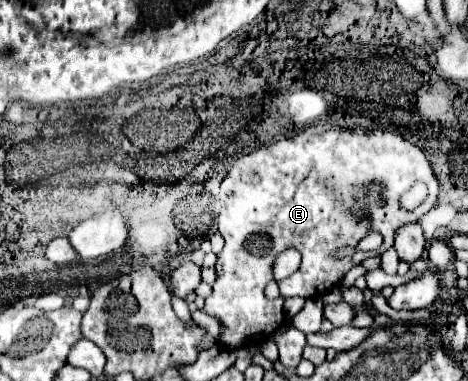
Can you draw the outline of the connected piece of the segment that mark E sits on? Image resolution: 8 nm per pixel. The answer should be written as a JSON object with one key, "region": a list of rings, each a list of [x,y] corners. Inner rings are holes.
{"region":[[[316,125],[292,139],[282,139],[270,147],[262,147],[240,157],[222,181],[220,199],[222,213],[218,217],[218,231],[226,243],[222,253],[218,253],[216,283],[212,285],[212,295],[204,303],[204,311],[220,321],[220,343],[228,349],[240,349],[262,343],[264,339],[270,339],[276,329],[280,329],[284,321],[282,305],[288,297],[322,297],[328,289],[336,287],[336,283],[340,285],[342,277],[354,265],[360,265],[368,257],[382,255],[394,243],[394,231],[400,225],[418,221],[420,215],[428,213],[436,205],[438,181],[422,149],[396,133]],[[368,215],[374,215],[374,221],[380,225],[380,233],[384,237],[382,247],[376,251],[356,251],[352,257],[334,257],[334,251],[340,247],[358,245],[358,241],[366,235],[364,221],[372,223]],[[290,247],[302,253],[302,265],[296,273],[278,281],[280,295],[270,301],[266,299],[264,289],[272,281],[274,257]]]}

